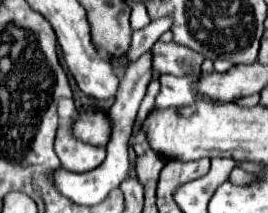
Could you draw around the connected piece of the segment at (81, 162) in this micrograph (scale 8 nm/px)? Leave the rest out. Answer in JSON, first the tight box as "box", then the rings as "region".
{"box":[55,122,105,172],"region":[[[63,122],[57,130],[55,152],[61,166],[71,172],[89,172],[105,160],[105,148],[81,142],[73,134],[73,122]]]}

